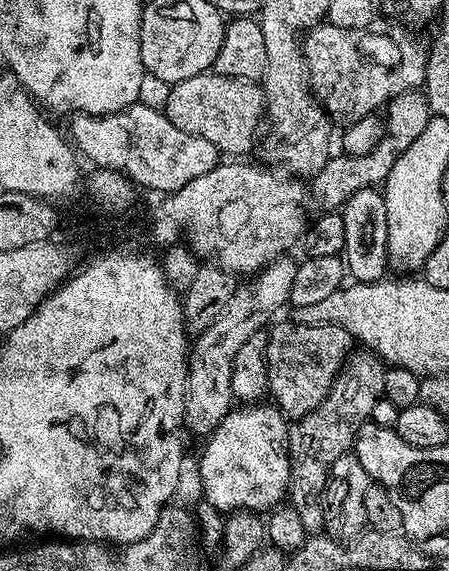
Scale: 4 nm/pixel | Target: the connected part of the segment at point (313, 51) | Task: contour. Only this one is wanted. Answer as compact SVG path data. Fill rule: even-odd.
M378 19L362 26L361 29L318 23L304 34L303 52L309 87L314 97L338 126L344 127L364 117L374 116L382 106L392 101L394 97L398 97L400 93L407 93L424 86L427 49L424 44L421 46L420 39L413 33L416 32L410 31L396 19Z

